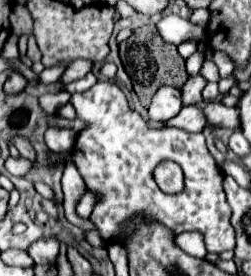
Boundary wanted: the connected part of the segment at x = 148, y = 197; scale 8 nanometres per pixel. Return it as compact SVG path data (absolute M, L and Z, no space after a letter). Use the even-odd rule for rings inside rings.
M99 81L89 91L75 93L71 105L77 111L77 117L85 121L85 129L69 151L47 151L47 167L65 165L67 161L75 163L87 189L97 195L91 223L107 243L127 241L133 229L125 227L125 223L141 217L145 223L157 221L173 233L203 233L209 253L223 253L235 247L235 231L229 223L231 209L223 191L223 171L209 153L203 133L187 133L175 127L151 129L147 121L129 107L117 83L111 81ZM165 159L181 165L185 173L185 189L177 195L163 193L153 179L155 167Z

